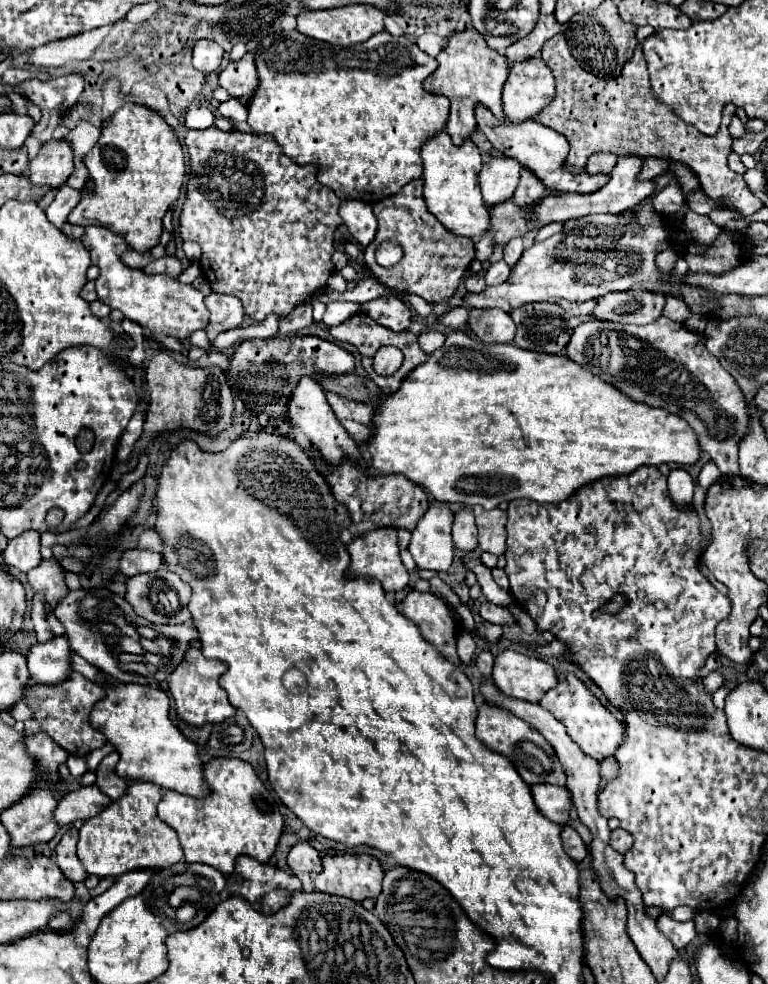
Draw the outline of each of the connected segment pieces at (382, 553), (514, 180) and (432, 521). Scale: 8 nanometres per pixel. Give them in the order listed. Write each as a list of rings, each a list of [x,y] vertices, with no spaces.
[[[382,527],[378,531],[368,531],[360,537],[356,537],[352,543],[348,543],[348,553],[350,553],[350,567],[348,567],[348,577],[372,577],[376,581],[382,583],[384,591],[386,593],[396,593],[400,589],[406,589],[408,587],[408,571],[406,567],[402,565],[400,561],[400,555],[398,555],[398,535],[396,535],[396,529],[394,527]]]
[[[490,157],[480,171],[480,191],[486,207],[512,199],[520,181],[520,163],[510,157]]]
[[[430,505],[430,509],[420,517],[408,545],[418,569],[430,569],[436,573],[450,569],[454,559],[450,533],[452,521],[454,513],[446,505]]]

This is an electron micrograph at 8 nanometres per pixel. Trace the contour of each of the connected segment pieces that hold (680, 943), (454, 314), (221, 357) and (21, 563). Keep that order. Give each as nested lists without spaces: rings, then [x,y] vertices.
[[[662,915],[662,917],[658,917],[658,927],[660,927],[660,931],[672,941],[672,945],[674,945],[676,949],[684,949],[684,947],[696,937],[694,921],[680,923],[680,921],[670,919],[668,915]]]
[[[456,307],[456,309],[450,309],[444,317],[440,317],[440,323],[452,331],[460,331],[466,327],[466,321],[468,321],[468,311],[464,307]]]
[[[208,351],[207,354],[196,361],[196,364],[200,367],[208,365],[215,365],[221,367],[227,361],[227,356],[224,353],[218,353],[218,351]]]
[[[26,531],[26,533],[14,537],[12,541],[8,541],[6,549],[2,551],[2,557],[8,565],[12,565],[24,573],[38,567],[38,563],[42,561],[40,533],[38,531]]]

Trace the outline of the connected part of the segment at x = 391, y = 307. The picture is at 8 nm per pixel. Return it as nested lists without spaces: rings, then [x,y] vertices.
[[[380,297],[370,303],[364,303],[362,311],[392,331],[406,331],[412,321],[412,313],[410,313],[408,305],[394,297],[390,297],[390,299]]]

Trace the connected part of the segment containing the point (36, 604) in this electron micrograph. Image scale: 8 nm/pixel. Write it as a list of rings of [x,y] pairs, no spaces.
[[[34,595],[34,599],[32,599],[32,623],[34,623],[34,631],[38,635],[38,641],[54,639],[54,633],[50,631],[46,617],[44,617],[44,607],[40,601],[40,595]]]

